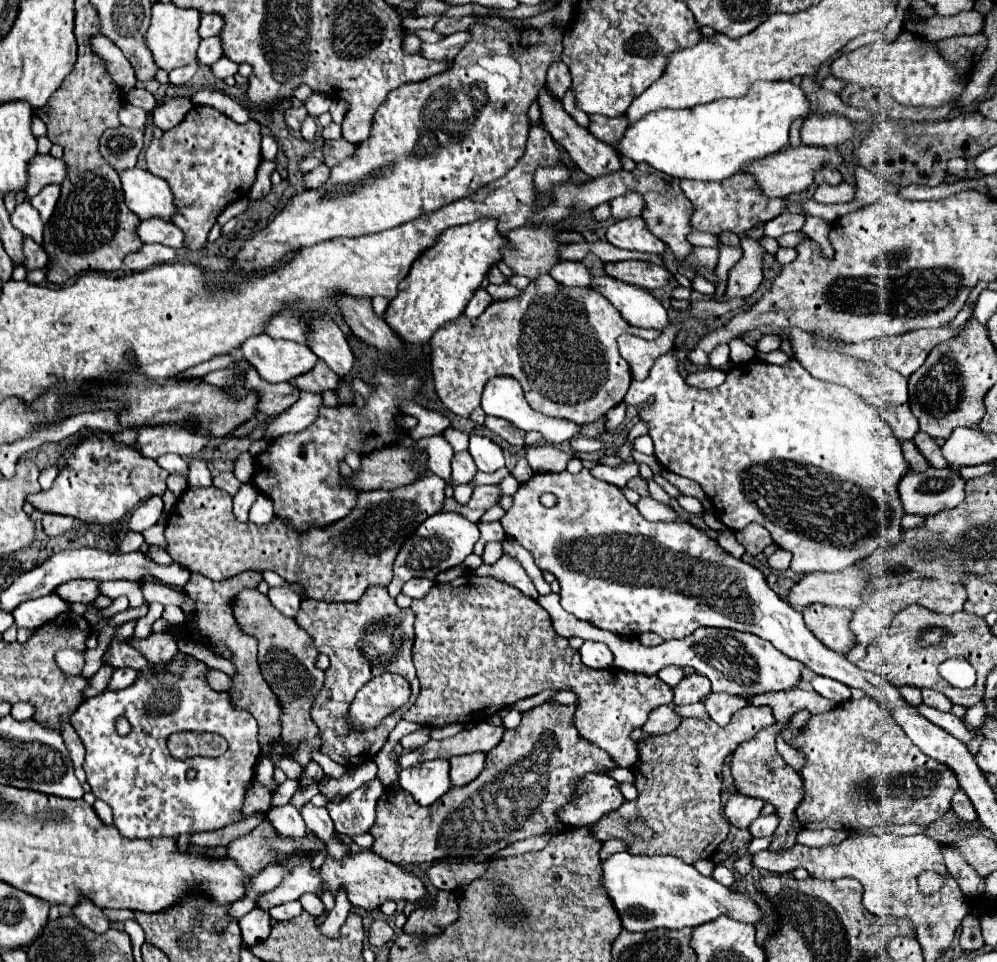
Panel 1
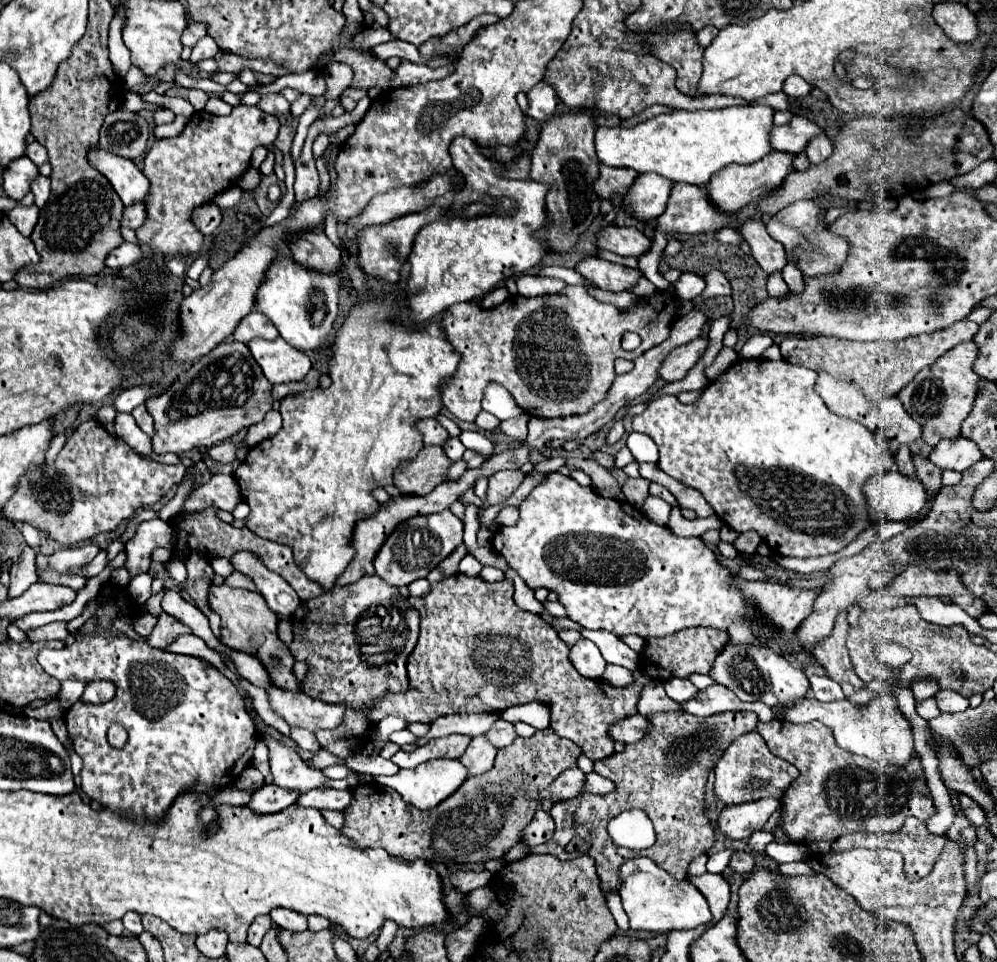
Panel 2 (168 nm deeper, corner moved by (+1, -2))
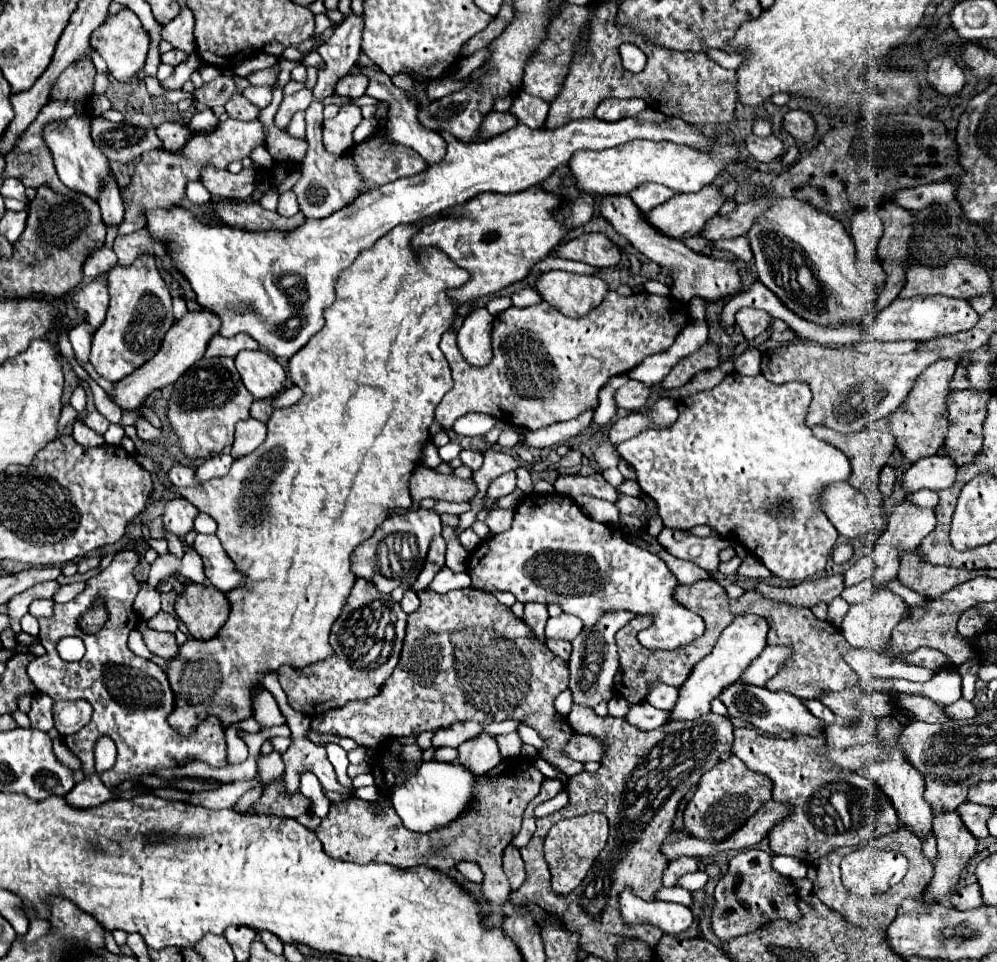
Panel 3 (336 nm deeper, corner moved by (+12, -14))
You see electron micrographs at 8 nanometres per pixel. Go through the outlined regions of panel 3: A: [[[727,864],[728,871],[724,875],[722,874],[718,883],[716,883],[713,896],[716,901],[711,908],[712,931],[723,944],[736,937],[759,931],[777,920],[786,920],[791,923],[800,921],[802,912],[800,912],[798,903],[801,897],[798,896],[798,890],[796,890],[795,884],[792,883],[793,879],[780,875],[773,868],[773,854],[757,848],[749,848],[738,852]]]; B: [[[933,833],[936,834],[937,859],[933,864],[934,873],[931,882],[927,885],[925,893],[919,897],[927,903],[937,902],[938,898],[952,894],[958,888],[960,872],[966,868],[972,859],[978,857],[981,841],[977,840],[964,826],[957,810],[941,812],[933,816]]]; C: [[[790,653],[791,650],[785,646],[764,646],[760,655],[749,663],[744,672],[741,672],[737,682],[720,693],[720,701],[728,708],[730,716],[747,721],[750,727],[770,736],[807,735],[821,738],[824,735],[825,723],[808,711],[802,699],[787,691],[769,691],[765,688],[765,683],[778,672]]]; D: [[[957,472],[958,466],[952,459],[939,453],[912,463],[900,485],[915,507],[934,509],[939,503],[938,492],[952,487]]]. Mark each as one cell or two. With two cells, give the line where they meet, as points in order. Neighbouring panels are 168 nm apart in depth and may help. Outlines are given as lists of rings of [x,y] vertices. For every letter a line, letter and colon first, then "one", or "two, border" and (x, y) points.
A: one
B: one
C: two, border (737, 682), (751, 685), (764, 687)
D: two, border (937, 492), (931, 489), (921, 489), (908, 494)

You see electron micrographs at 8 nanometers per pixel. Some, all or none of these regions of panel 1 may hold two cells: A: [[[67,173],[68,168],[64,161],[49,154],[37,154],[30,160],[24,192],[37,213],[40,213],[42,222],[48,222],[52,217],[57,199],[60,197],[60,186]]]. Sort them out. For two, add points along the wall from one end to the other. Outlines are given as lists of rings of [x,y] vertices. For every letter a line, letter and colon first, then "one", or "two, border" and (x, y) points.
A: two, border (60, 185), (53, 182), (46, 184), (31, 200)

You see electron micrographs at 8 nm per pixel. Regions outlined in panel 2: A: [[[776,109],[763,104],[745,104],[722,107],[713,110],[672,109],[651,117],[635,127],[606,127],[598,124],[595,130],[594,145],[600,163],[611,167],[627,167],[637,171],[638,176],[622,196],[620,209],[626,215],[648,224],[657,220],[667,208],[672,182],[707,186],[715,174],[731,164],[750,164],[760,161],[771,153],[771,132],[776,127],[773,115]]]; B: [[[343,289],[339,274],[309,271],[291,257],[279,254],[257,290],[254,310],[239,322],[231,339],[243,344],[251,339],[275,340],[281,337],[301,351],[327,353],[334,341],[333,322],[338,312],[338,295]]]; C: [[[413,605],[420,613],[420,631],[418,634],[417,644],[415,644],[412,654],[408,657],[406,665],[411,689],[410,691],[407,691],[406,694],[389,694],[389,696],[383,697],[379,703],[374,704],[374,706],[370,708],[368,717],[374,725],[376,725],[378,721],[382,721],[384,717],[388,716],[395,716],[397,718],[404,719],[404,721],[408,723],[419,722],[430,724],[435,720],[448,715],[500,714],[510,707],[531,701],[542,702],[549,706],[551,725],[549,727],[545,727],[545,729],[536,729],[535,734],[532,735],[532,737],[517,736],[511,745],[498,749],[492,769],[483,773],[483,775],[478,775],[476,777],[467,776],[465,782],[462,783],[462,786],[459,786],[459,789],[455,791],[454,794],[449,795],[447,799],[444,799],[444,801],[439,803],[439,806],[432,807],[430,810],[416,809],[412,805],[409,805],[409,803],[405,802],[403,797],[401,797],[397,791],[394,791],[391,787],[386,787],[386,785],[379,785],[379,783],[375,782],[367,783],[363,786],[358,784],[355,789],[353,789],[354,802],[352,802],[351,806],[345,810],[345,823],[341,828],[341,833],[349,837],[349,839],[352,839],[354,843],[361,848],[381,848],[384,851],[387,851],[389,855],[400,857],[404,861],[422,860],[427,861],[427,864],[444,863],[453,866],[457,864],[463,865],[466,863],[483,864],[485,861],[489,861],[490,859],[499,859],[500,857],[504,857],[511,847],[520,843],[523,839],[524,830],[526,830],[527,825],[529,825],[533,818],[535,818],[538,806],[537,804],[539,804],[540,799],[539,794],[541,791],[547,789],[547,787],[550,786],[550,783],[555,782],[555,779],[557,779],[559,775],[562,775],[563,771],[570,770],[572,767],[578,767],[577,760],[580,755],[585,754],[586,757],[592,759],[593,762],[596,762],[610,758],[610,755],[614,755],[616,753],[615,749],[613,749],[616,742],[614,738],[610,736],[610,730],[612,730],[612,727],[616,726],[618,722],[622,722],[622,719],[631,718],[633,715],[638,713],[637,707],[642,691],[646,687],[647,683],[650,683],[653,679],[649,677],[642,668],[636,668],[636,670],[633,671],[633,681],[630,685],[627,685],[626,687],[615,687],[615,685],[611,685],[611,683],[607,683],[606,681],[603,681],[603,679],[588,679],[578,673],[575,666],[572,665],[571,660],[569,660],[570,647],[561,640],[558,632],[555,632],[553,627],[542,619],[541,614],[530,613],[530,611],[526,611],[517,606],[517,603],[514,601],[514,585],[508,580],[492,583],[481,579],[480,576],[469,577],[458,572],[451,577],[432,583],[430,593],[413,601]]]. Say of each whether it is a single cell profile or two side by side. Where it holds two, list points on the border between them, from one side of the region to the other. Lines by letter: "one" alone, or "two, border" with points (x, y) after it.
A: two, border (638, 174), (655, 172), (668, 178), (671, 182)
B: two, border (254, 309), (262, 312), (271, 321), (280, 336)
C: two, border (551, 725), (560, 736), (573, 741), (584, 753)

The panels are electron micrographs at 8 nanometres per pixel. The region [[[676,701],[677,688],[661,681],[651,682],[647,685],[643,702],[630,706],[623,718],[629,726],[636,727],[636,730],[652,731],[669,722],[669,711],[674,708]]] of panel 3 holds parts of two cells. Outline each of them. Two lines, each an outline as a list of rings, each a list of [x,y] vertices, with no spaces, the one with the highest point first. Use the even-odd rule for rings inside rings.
[[[661,681],[651,682],[647,685],[647,694],[643,696],[643,702],[649,706],[661,709],[661,711],[671,711],[676,705],[677,688],[666,685]]]
[[[641,702],[636,706],[630,706],[628,713],[623,718],[625,722],[629,723],[629,726],[646,732],[662,727],[666,722],[669,722],[669,712],[661,711],[661,709],[649,706],[646,702]]]

